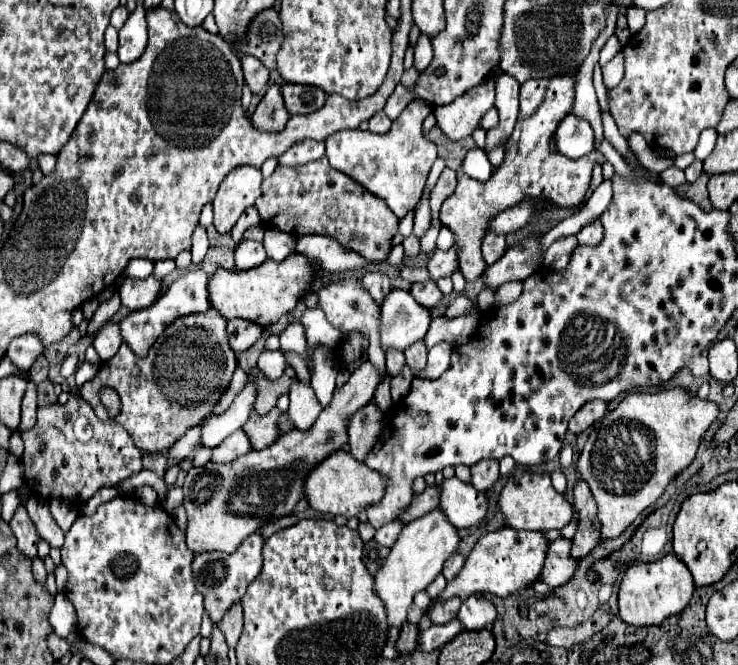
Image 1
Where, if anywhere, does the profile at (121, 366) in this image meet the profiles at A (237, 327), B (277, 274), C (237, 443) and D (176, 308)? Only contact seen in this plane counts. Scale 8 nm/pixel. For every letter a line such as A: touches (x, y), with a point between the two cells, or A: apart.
A: touches (227, 338)
B: touches (219, 313)
C: apart
D: touches (160, 334)

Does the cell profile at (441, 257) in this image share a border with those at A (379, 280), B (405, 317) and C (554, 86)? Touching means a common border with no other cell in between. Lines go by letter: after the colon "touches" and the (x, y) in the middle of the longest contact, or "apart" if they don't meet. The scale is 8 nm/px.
A: apart
B: apart
C: touches (457, 257)

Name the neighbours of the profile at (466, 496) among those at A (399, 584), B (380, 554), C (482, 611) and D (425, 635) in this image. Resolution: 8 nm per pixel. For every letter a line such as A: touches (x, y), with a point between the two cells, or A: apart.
A: touches (447, 519)
B: apart
C: apart
D: apart

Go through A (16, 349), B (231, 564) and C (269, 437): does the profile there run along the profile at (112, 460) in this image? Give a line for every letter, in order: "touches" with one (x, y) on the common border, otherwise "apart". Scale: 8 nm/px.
A: apart
B: apart
C: apart

